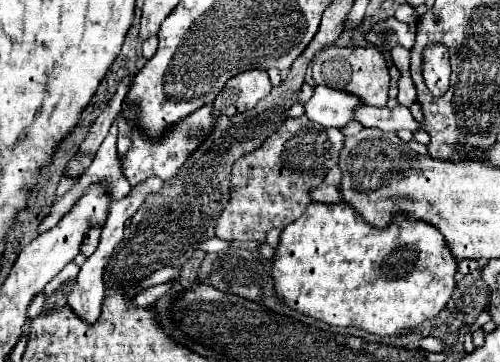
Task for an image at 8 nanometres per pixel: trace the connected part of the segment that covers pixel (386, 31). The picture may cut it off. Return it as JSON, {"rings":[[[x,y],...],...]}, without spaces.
{"rings":[[[389,17],[380,26],[377,31],[367,31],[365,33],[365,39],[377,47],[377,49],[391,49],[395,45],[401,45],[401,47],[407,47],[411,49],[413,47],[413,41],[415,41],[415,26],[408,25],[398,21],[394,17]]]}

